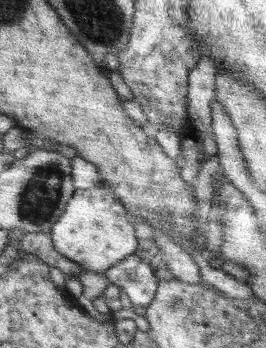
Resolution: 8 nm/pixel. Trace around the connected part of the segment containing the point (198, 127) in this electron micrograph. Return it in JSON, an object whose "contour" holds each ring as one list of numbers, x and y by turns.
{"contour":[[203,57,188,75,188,115,190,124,203,141,204,152,209,156,217,154,217,144,212,131,212,104,216,100,215,61]]}

